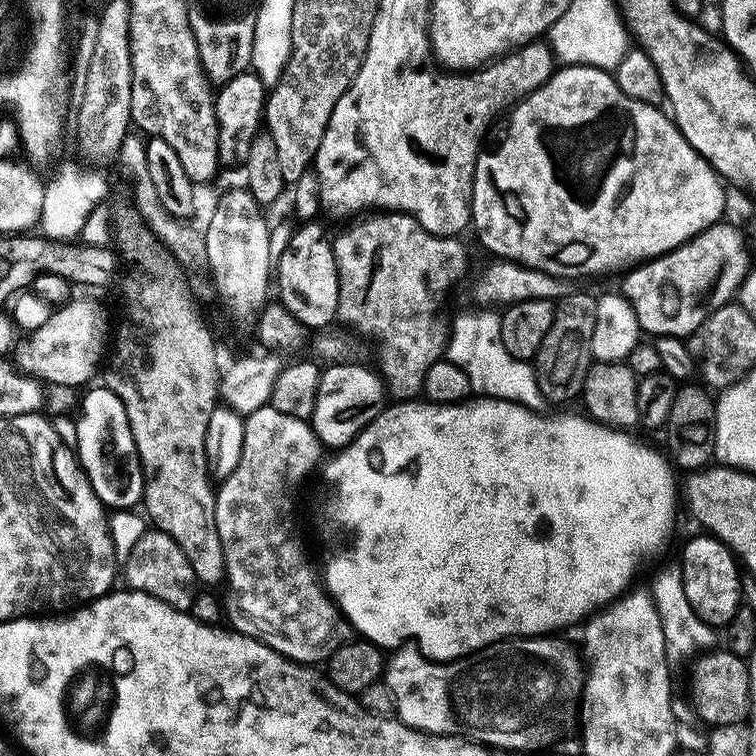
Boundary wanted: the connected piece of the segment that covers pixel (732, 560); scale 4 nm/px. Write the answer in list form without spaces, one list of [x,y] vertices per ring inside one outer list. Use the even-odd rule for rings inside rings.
[[[711,534],[699,535],[684,544],[684,564],[680,573],[686,586],[686,599],[690,601],[690,606],[694,606],[694,614],[698,614],[702,622],[720,630],[742,607],[742,568],[727,544]]]

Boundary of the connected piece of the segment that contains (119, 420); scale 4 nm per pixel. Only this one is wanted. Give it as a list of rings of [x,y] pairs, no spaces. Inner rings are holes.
[[[89,387],[89,392],[85,396],[83,393],[79,401],[81,416],[76,424],[76,452],[88,475],[88,484],[92,487],[89,489],[100,503],[112,510],[132,510],[137,507],[134,498],[144,494],[144,474],[126,474],[126,470],[140,464],[138,456],[126,456],[126,452],[136,449],[134,434],[130,434],[130,422],[120,399],[108,387],[99,387]]]

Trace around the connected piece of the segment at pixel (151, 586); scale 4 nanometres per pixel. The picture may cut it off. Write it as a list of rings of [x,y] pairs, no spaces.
[[[146,530],[134,542],[134,550],[122,560],[122,580],[131,591],[145,592],[181,610],[191,609],[198,591],[198,581],[186,554],[182,554],[174,538],[159,530]]]

